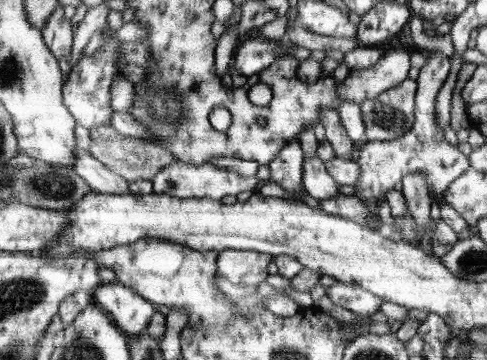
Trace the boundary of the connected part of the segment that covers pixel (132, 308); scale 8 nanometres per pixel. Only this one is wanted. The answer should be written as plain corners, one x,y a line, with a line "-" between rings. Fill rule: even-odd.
116,281
98,286
92,298
127,335
138,337
148,326
157,307
133,288

